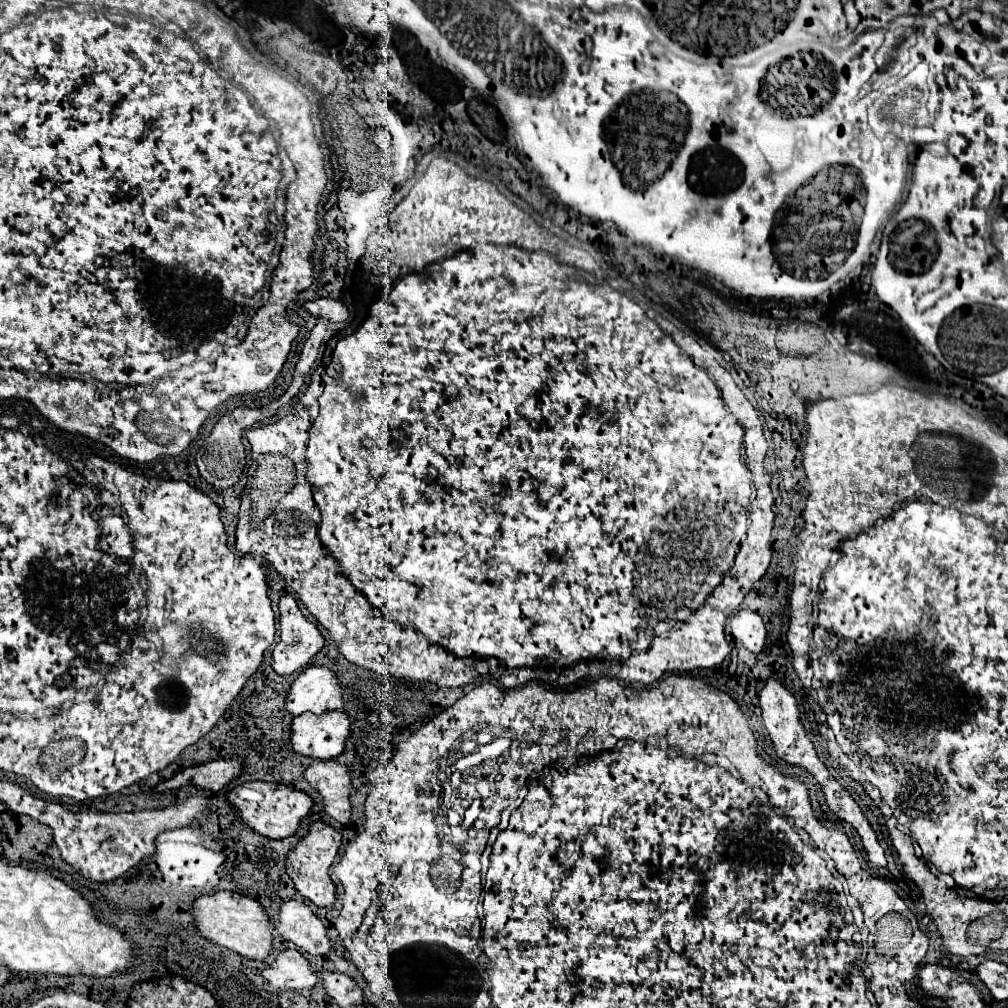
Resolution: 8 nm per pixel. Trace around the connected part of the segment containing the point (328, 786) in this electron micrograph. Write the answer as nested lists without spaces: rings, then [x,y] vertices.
[[[338,759],[314,761],[306,769],[304,777],[324,797],[326,813],[332,819],[336,819],[338,823],[348,825],[352,821],[352,805],[350,805],[352,779],[350,779],[350,769],[346,765],[342,765]]]

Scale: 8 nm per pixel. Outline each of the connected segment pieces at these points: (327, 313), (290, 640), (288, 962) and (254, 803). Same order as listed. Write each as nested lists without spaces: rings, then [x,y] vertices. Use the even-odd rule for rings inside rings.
[[[316,299],[304,305],[312,315],[318,315],[326,321],[344,321],[348,317],[348,307],[338,299]]]
[[[290,593],[282,595],[278,609],[280,643],[272,653],[274,671],[280,675],[290,675],[314,659],[314,655],[324,647],[324,637],[318,627],[302,615]]]
[[[296,949],[282,951],[274,959],[274,963],[264,967],[262,975],[270,981],[270,985],[280,987],[280,989],[290,989],[290,991],[312,989],[318,981],[316,973],[310,967],[304,953],[300,953]]]
[[[248,781],[248,783],[236,785],[226,793],[226,797],[238,809],[240,819],[246,825],[250,825],[254,831],[270,839],[284,839],[294,835],[314,805],[312,797],[300,789],[286,787],[280,783],[266,783],[266,781]]]

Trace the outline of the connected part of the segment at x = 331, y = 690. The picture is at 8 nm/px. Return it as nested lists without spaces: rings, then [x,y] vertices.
[[[320,665],[306,667],[292,683],[286,695],[286,709],[292,715],[300,715],[306,711],[322,713],[326,709],[342,709],[342,707],[344,707],[342,683],[328,667]]]

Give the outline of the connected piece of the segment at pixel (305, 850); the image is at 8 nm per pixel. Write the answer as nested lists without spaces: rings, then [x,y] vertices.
[[[316,821],[310,825],[310,833],[288,855],[286,871],[294,879],[296,889],[318,907],[330,907],[336,901],[336,885],[330,879],[328,869],[330,869],[330,865],[332,865],[332,861],[340,849],[340,845],[342,845],[340,829],[326,825],[322,821]]]

